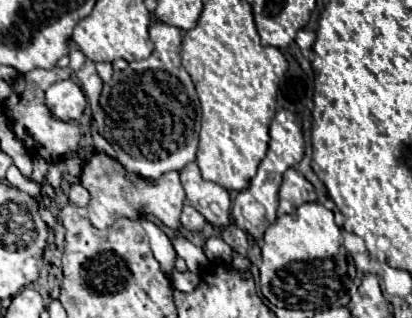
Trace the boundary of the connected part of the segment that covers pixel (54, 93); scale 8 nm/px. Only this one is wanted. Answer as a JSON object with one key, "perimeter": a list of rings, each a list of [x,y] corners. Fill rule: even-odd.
{"perimeter":[[[61,80],[55,82],[47,88],[45,92],[45,104],[53,112],[55,118],[69,122],[69,120],[79,120],[87,100],[81,88],[73,80]]]}

